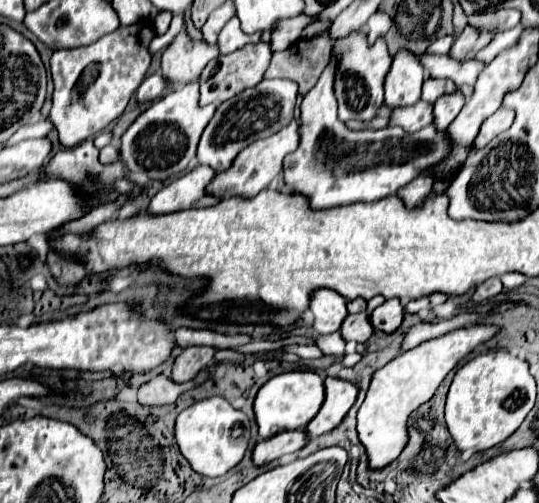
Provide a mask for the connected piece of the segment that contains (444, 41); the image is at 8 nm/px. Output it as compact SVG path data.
M443 36L443 38L435 40L435 42L429 46L429 52L449 54L449 50L451 50L451 46L453 46L453 40L455 40L455 36Z

